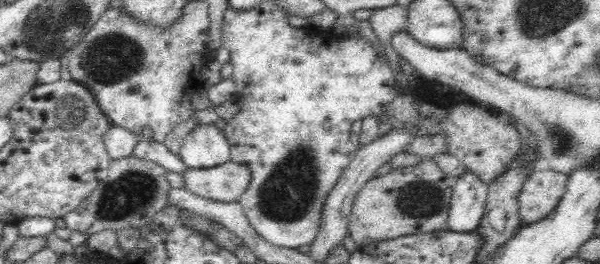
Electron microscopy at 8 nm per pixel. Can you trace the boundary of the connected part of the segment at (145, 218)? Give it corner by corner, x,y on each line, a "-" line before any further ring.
137,157
112,159
109,174
98,183
98,187
82,203
76,211
69,211
64,217
68,231
78,231
86,235
102,233
102,231
122,231
122,229
140,229
154,219
155,214
166,209
167,191
170,189
165,178
166,168
159,163

